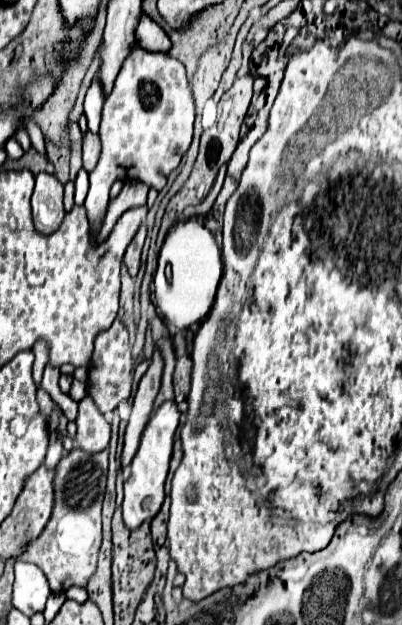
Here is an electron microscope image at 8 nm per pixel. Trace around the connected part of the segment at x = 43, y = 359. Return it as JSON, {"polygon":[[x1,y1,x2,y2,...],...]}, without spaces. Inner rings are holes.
{"polygon":[[43,340,35,342,35,346,33,346,33,354,35,354,33,380,35,380,35,384,39,384,41,378,43,378,43,370,45,370,45,366,47,366,47,344,45,344]]}

